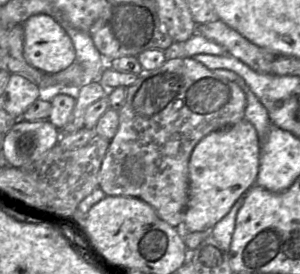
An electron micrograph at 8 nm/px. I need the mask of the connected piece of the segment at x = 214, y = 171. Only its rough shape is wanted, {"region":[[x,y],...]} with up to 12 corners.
{"region":[[246,119],[205,136],[189,160],[182,231],[210,230],[255,184]]}

